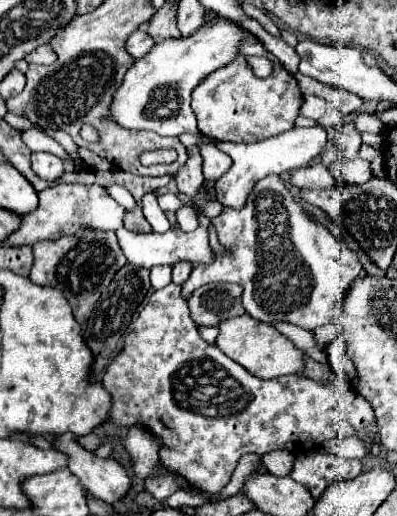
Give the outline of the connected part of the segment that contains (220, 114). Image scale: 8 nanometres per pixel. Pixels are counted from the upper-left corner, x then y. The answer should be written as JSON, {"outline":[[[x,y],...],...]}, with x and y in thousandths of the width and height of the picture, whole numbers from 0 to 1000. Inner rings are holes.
{"outline":[[[622,66],[607,81],[607,109],[592,120],[542,136],[531,147],[521,147],[521,155],[511,155],[486,174],[486,202],[481,205],[486,205],[486,217],[496,225],[501,252],[521,267],[547,271],[547,275],[652,275],[652,271],[698,264],[718,252],[733,252],[743,244],[743,229],[753,225],[758,194],[763,194],[763,182],[758,182],[743,151],[698,120],[693,109],[678,109],[678,97],[668,97],[668,89],[637,66]],[[622,109],[678,112],[688,120],[688,140],[673,151],[647,151],[637,143],[637,132],[622,124]]]}

